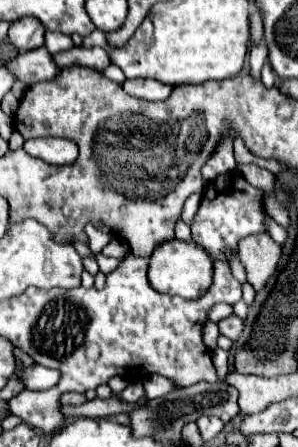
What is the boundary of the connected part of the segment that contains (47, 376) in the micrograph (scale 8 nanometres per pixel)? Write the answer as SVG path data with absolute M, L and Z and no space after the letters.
M32 365L24 367L24 371L18 377L24 385L24 389L30 391L40 391L40 389L52 389L58 385L60 373L56 369L48 369L44 365Z

